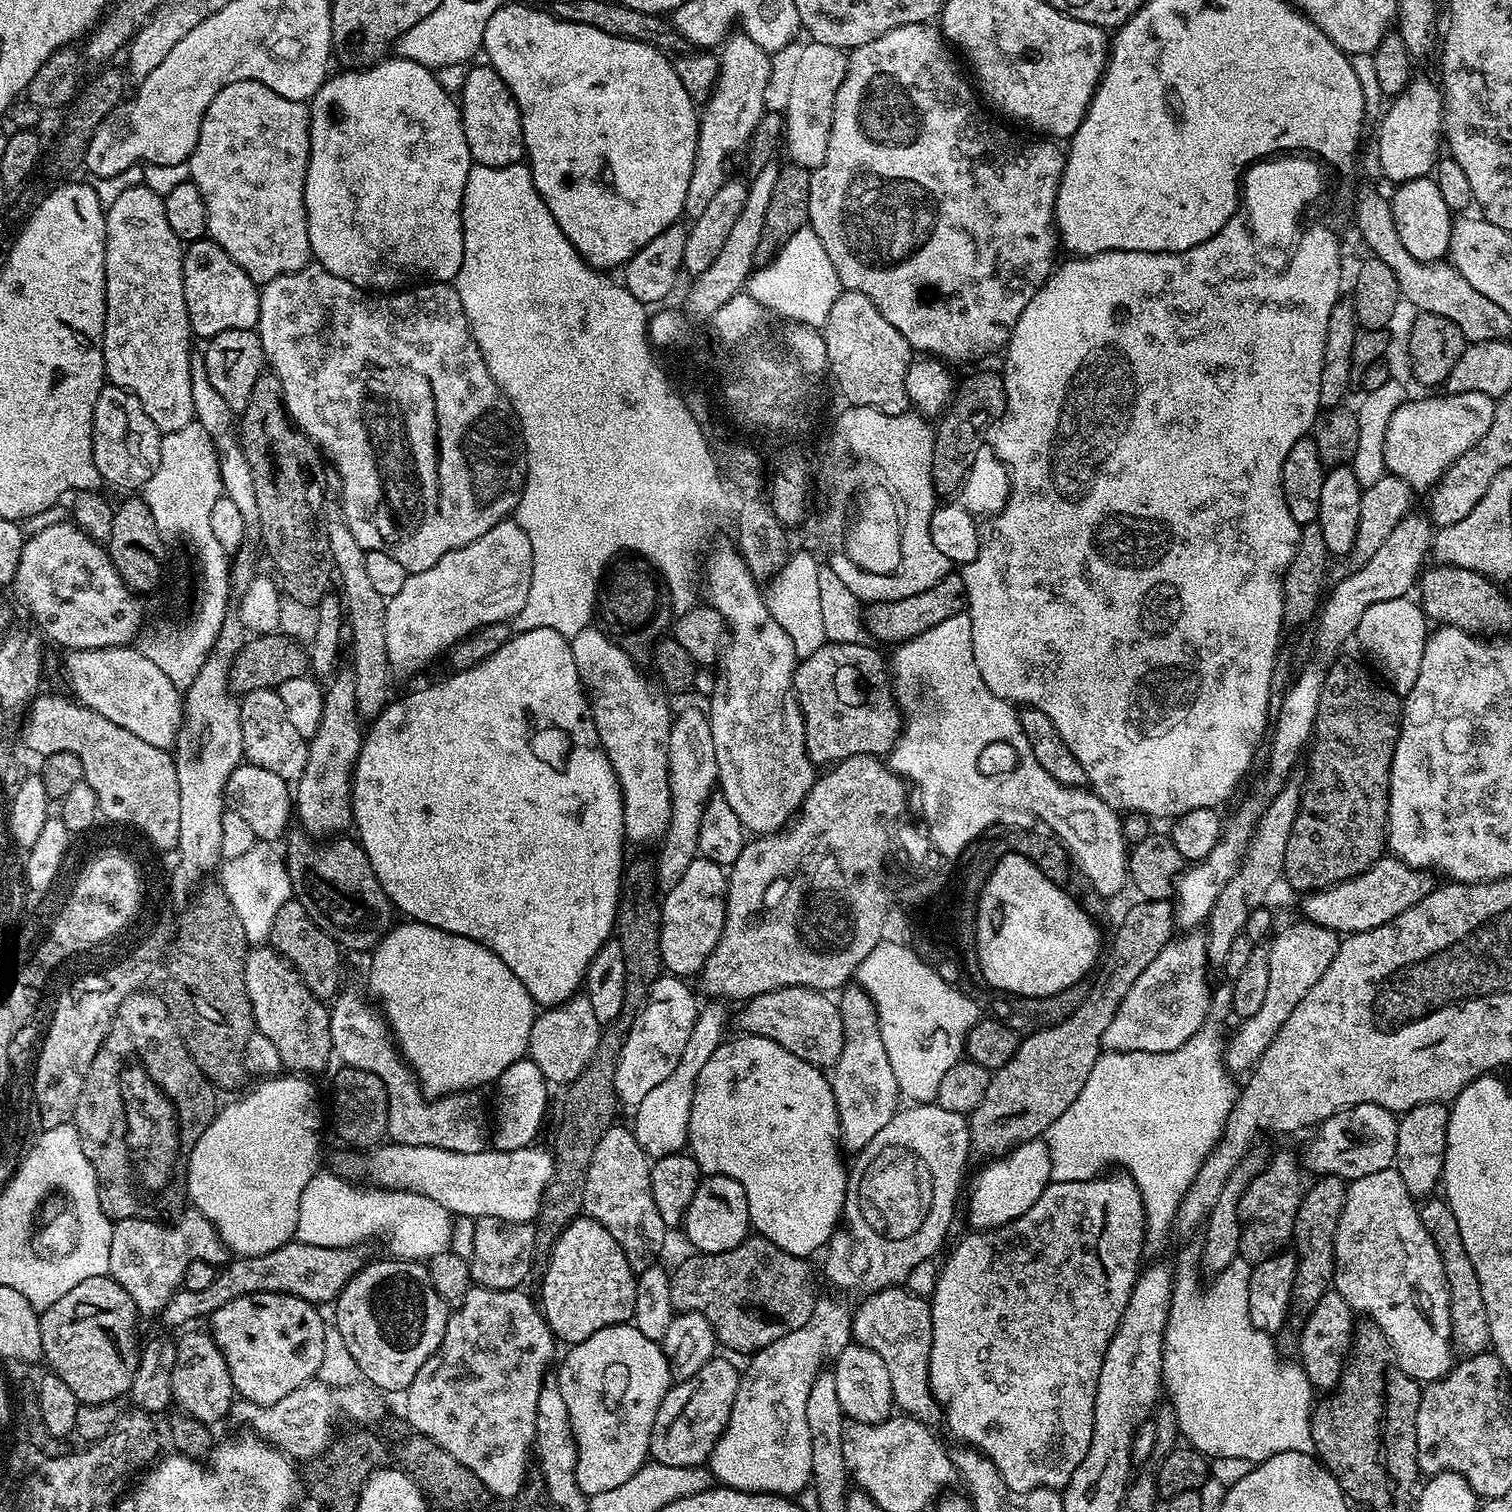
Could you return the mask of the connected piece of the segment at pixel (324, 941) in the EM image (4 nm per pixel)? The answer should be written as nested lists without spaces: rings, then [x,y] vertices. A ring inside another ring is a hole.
[[[298,898],[288,900],[278,914],[274,914],[274,926],[270,926],[267,943],[280,957],[287,960],[302,978],[304,985],[319,1000],[328,1002],[341,991],[339,943],[323,927],[319,928],[317,917],[311,916]]]

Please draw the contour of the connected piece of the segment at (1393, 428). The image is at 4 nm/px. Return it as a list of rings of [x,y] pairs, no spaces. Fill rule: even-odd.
[[[1454,392],[1444,396],[1428,396],[1425,400],[1409,399],[1403,402],[1393,412],[1393,416],[1386,426],[1384,467],[1393,476],[1400,477],[1408,483],[1409,488],[1419,490],[1431,489],[1444,476],[1445,470],[1454,463],[1459,456],[1466,454],[1490,430],[1494,422],[1496,400],[1481,392]],[[1412,444],[1420,448],[1424,460],[1412,460]]]

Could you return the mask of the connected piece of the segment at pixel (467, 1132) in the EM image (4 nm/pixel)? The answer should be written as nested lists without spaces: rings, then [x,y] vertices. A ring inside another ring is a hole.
[[[341,991],[330,1004],[330,1038],[335,1059],[340,1059],[341,1065],[370,1070],[370,1074],[382,1078],[388,1099],[387,1139],[394,1144],[430,1146],[458,1154],[485,1151],[490,1140],[490,1108],[484,1105],[481,1093],[469,1090],[435,1098],[425,1096],[410,1075],[408,1063],[396,1047],[381,1013],[373,1005],[372,1008],[358,993]]]

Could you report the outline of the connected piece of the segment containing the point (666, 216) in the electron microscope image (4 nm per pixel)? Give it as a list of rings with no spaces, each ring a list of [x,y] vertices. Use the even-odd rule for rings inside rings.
[[[505,2],[496,11],[494,18],[486,22],[482,52],[483,55],[488,55],[487,63],[504,79],[506,86],[512,91],[513,98],[516,99],[524,131],[526,160],[531,167],[532,181],[538,194],[546,202],[550,214],[554,214],[554,222],[558,222],[562,234],[566,234],[576,253],[591,268],[608,270],[604,268],[612,268],[615,264],[627,264],[630,258],[634,258],[634,254],[638,254],[638,250],[642,250],[642,246],[646,246],[646,242],[650,242],[650,238],[658,238],[662,230],[666,230],[684,216],[686,186],[690,186],[690,174],[694,170],[700,122],[697,105],[690,98],[690,94],[686,94],[686,89],[676,73],[675,63],[661,49],[640,40],[614,37],[595,29],[594,26],[560,20],[548,10],[539,12],[538,9],[527,8],[524,4]]]

